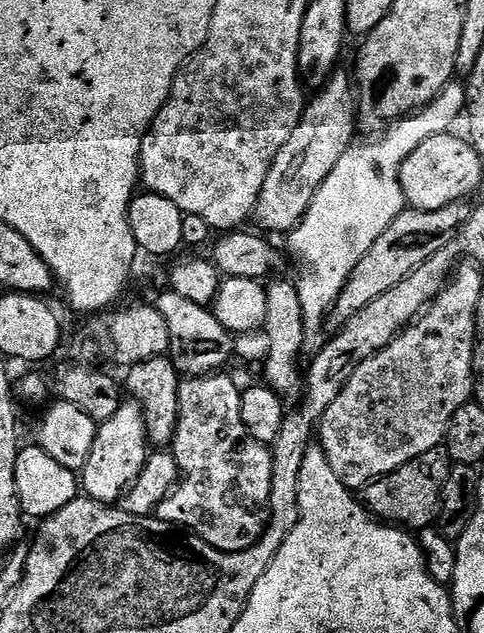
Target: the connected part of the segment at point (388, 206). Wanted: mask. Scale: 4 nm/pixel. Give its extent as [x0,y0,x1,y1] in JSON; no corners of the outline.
[287,84,468,351]

